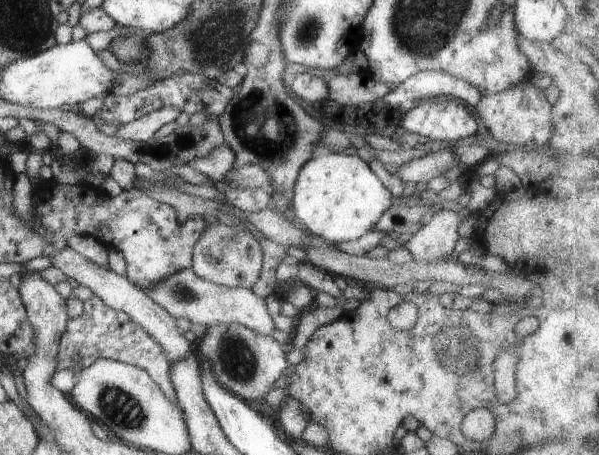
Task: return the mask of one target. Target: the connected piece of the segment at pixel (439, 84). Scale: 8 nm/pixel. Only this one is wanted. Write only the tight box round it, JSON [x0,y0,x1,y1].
[383,70,481,106]

